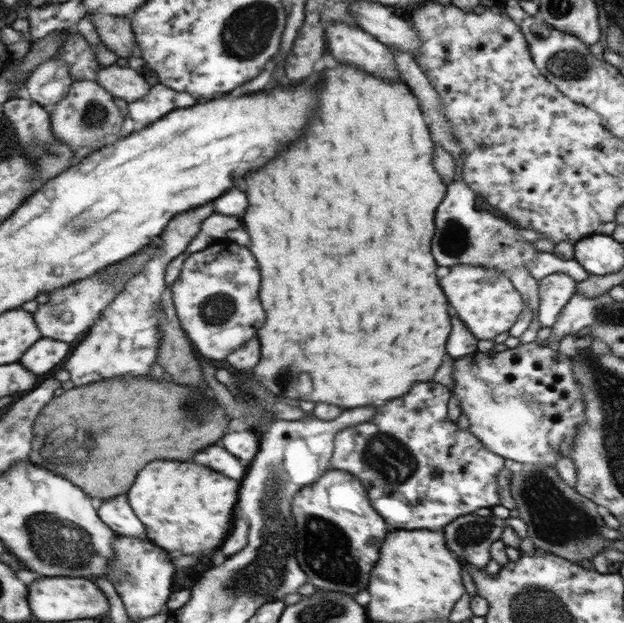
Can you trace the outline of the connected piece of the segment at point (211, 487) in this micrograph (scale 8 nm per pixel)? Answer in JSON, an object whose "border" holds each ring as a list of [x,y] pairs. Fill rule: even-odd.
{"border":[[[154,461],[152,465],[144,467],[140,477],[136,479],[136,485],[130,489],[128,499],[132,501],[132,507],[136,509],[138,517],[146,523],[148,537],[156,541],[156,545],[168,551],[182,551],[186,555],[196,555],[196,553],[208,553],[224,545],[226,537],[234,529],[232,527],[234,509],[238,503],[240,490],[241,480],[230,479],[204,465],[188,461]]]}

